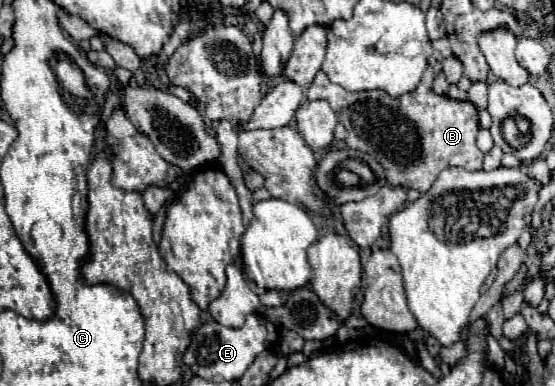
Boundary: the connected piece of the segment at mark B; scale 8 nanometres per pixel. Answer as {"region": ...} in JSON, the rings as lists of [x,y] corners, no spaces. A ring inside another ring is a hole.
{"region":[[[426,67],[420,85],[412,93],[404,93],[400,97],[390,97],[386,91],[380,91],[380,89],[374,89],[370,93],[368,91],[350,93],[350,91],[334,85],[320,71],[314,77],[314,83],[308,87],[306,95],[310,101],[312,99],[324,99],[332,105],[332,109],[338,115],[338,121],[344,123],[344,127],[348,129],[348,137],[346,137],[348,147],[370,153],[372,157],[376,157],[378,163],[384,167],[388,187],[404,187],[404,189],[416,189],[416,191],[424,193],[432,185],[432,179],[436,179],[436,175],[444,167],[458,165],[458,167],[464,167],[468,171],[476,171],[476,169],[482,169],[482,157],[484,157],[484,153],[476,147],[476,135],[480,131],[478,109],[470,101],[456,101],[456,99],[450,99],[446,95],[434,93],[432,81],[434,81],[434,69]],[[410,149],[416,151],[416,159],[406,159],[406,163],[402,163],[402,157]]]}

